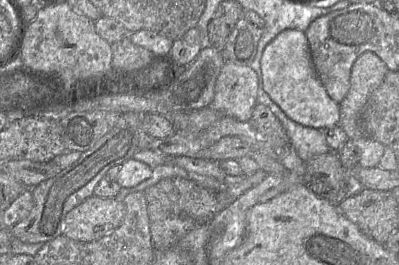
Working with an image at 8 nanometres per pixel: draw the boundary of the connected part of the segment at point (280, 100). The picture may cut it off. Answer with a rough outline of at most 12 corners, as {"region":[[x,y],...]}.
{"region":[[305,32],[265,47],[262,82],[294,122],[339,125]]}

